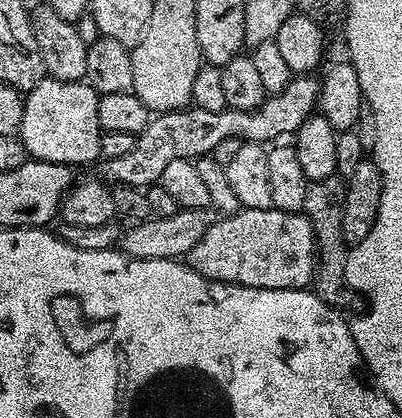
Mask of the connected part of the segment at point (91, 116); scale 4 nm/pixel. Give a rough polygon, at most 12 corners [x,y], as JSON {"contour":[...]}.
{"contour":[[45,76],[17,137],[32,159],[98,160],[98,92]]}

